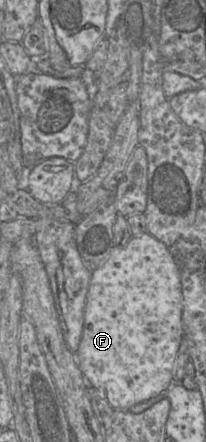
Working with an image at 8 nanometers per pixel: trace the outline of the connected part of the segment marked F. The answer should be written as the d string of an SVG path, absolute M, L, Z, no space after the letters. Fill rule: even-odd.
M148 232L132 236L123 247L113 246L102 265L91 273L76 358L89 384L102 393L114 410L129 410L172 384L173 363L183 339L182 299L180 273L172 254Z

